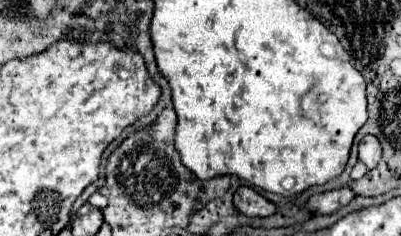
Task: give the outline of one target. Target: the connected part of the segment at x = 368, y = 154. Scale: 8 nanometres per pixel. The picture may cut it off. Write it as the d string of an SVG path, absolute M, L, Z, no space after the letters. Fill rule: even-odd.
M364 136L360 140L360 148L358 148L358 158L368 166L368 168L374 168L380 158L382 158L382 146L378 142L376 136Z

